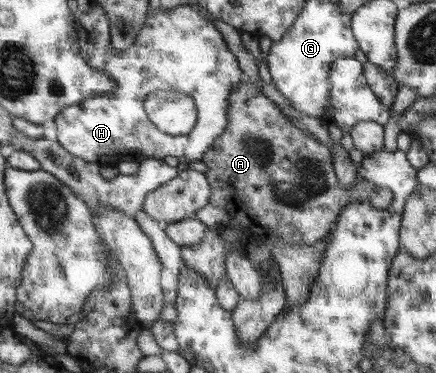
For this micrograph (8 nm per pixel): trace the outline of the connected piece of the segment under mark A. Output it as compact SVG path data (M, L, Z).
M252 83L238 85L230 94L230 122L226 130L214 140L202 162L207 166L207 175L212 194L209 204L225 210L236 219L245 232L262 240L267 245L277 240L296 246L315 245L322 241L335 228L335 222L344 208L352 201L366 200L378 210L386 210L392 204L393 192L389 188L380 188L374 182L358 179L351 188L343 186L332 170L332 158L324 143L314 139L298 129L264 93Z

